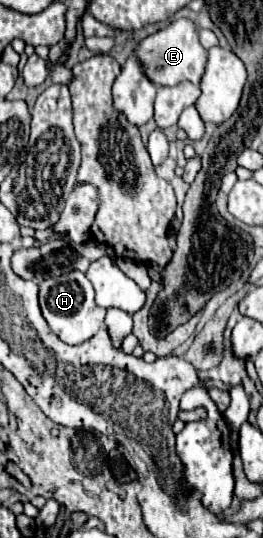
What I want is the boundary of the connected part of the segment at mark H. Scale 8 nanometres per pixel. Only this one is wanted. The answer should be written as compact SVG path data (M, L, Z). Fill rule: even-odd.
M71 271L53 279L45 279L39 285L39 305L49 329L67 345L79 345L91 339L105 321L105 309L93 299L93 285L81 271Z

